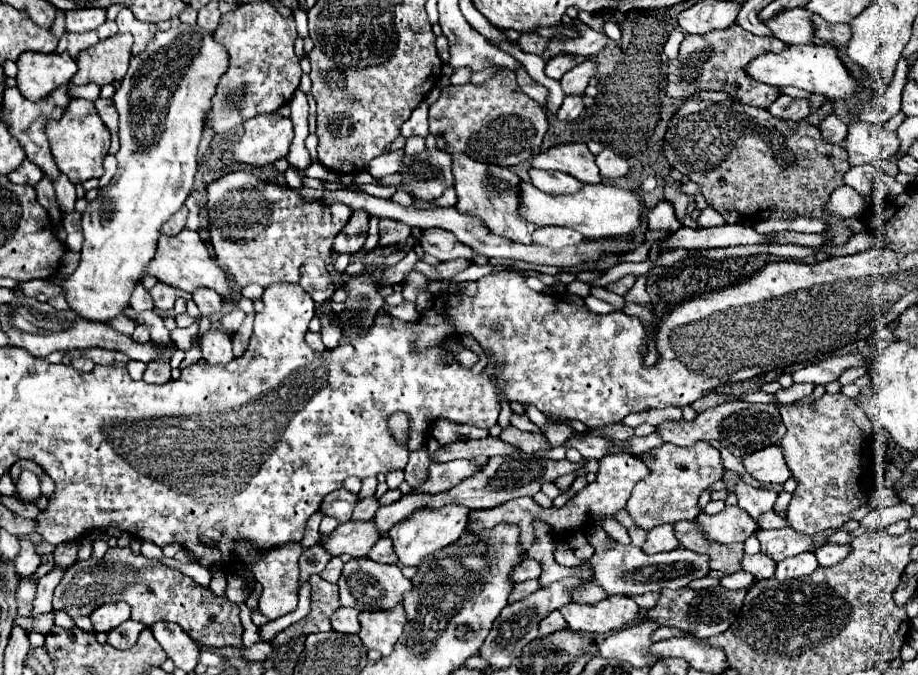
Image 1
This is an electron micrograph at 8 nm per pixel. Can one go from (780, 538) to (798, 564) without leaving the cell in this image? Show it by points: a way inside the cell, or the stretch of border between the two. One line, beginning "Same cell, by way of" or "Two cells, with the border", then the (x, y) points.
Two cells, with the border (776, 564), (779, 561), (782, 561), (785, 557), (798, 555), (799, 553), (804, 552), (811, 552)

